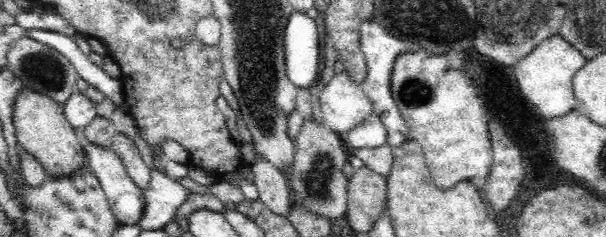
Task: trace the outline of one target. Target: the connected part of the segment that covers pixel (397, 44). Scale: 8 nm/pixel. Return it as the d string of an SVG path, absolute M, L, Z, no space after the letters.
M373 17L365 19L360 25L360 45L367 64L367 77L360 83L364 94L371 100L373 111L379 116L387 130L387 145L393 147L401 146L403 141L409 138L410 129L407 127L406 120L399 113L399 108L391 95L390 77L394 61L404 52L415 51L415 45L402 39L397 39L385 31L385 28Z

